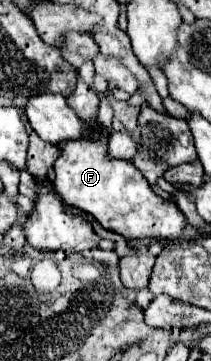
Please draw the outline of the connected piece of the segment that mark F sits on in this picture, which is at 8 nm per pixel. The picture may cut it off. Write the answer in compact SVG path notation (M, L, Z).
M95 129L89 131L81 143L65 143L65 147L59 147L61 157L55 163L53 181L57 195L67 205L91 215L103 229L123 235L125 239L177 239L187 225L181 209L157 197L131 161L109 159L105 155L105 143L107 139L101 139L101 129Z

